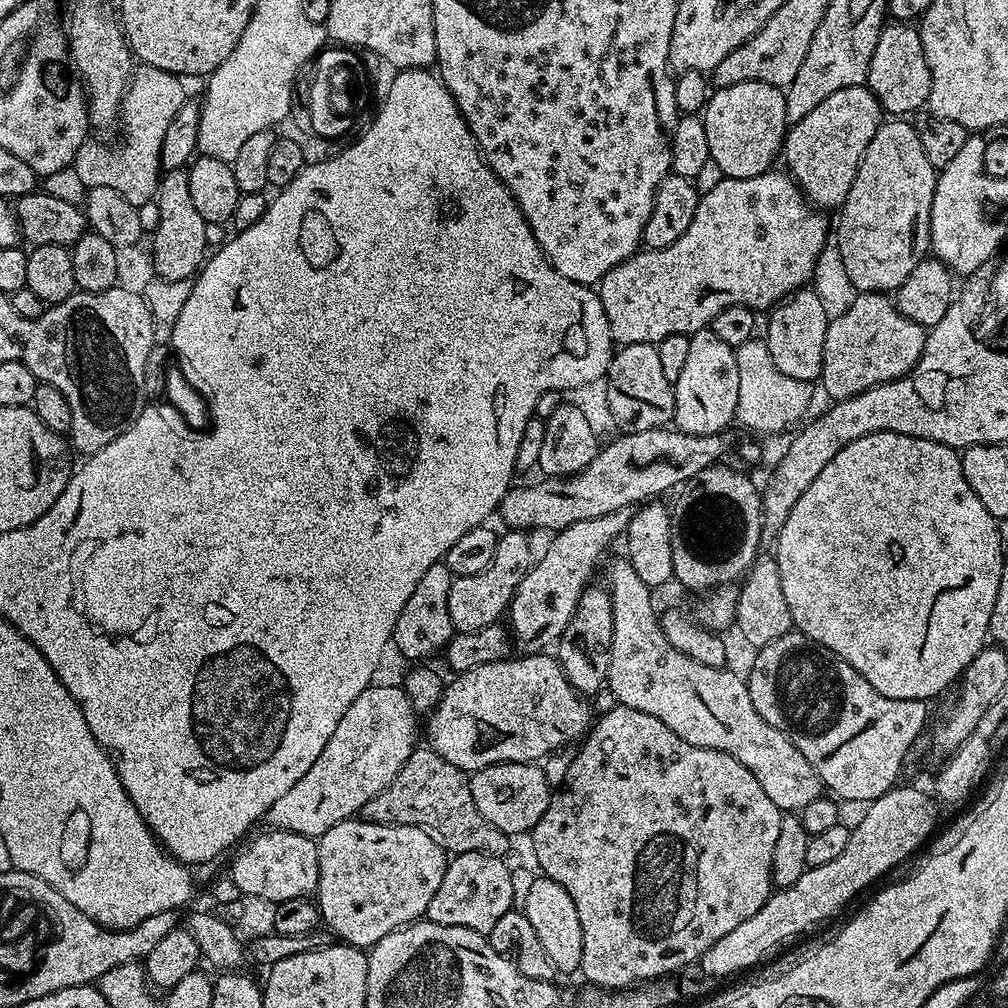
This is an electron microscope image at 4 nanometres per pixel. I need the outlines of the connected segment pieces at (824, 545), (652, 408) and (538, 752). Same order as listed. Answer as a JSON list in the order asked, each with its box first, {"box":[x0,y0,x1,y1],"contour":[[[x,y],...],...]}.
[{"box":[774,432,1006,701],"contour":[[[897,432],[866,434],[846,446],[842,446],[842,450],[838,450],[838,454],[834,454],[834,458],[830,458],[830,462],[826,462],[826,467],[819,472],[818,478],[814,478],[814,482],[810,482],[810,486],[806,486],[802,498],[798,498],[798,502],[794,502],[794,510],[790,510],[790,514],[786,518],[786,526],[782,526],[782,530],[777,532],[774,537],[774,543],[776,543],[774,559],[778,562],[778,574],[782,574],[782,591],[786,594],[786,606],[790,606],[790,618],[795,631],[801,632],[803,636],[810,638],[818,646],[822,646],[826,651],[842,658],[842,662],[854,666],[854,670],[858,670],[858,674],[862,674],[862,678],[866,678],[866,682],[870,682],[870,686],[874,686],[874,690],[878,690],[878,694],[886,694],[886,698],[931,701],[932,696],[946,691],[952,683],[953,687],[963,677],[966,666],[970,666],[970,662],[974,662],[974,658],[986,647],[986,641],[989,639],[990,610],[994,610],[994,598],[998,598],[998,582],[1002,582],[1002,570],[1006,567],[1004,548],[1000,545],[1001,525],[996,517],[990,514],[990,510],[986,510],[986,506],[982,506],[978,494],[974,494],[974,490],[970,490],[970,482],[966,482],[966,474],[962,474],[960,457],[961,453],[957,449],[947,448],[944,444],[926,438],[914,438]]]},{"box":[606,344,674,433],"contour":[[[626,344],[617,347],[608,364],[606,391],[613,422],[621,433],[663,429],[673,423],[674,386],[666,382],[666,373],[662,370],[654,344]]]},{"box":[427,654,594,774],"contour":[[[516,654],[516,657],[513,655],[498,662],[486,662],[459,673],[456,681],[445,687],[436,707],[427,713],[427,743],[430,747],[446,758],[446,762],[471,774],[502,762],[534,764],[543,761],[547,752],[556,752],[571,740],[579,741],[594,723],[592,708],[588,705],[591,703],[573,690],[555,655],[546,655]]]}]

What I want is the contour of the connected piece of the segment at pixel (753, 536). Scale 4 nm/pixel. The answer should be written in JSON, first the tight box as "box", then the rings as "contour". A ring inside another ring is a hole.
{"box":[670,462,764,594],"contour":[[[717,462],[711,464],[685,483],[682,488],[684,493],[677,498],[676,505],[672,504],[670,508],[672,520],[673,577],[675,583],[680,583],[682,587],[689,588],[692,592],[700,592],[699,594],[708,594],[711,593],[713,588],[722,588],[739,581],[757,559],[758,553],[756,551],[760,548],[760,540],[762,541],[762,533],[764,531],[764,502],[761,489],[759,487],[756,489],[755,482],[746,473],[735,472],[734,469],[727,468],[724,464],[726,463]]]}

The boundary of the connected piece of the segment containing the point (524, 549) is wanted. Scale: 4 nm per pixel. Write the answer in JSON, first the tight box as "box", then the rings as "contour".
{"box":[450,534,530,633],"contour":[[[524,534],[501,535],[496,542],[496,553],[482,574],[457,576],[450,586],[450,622],[457,633],[482,630],[497,623],[509,611],[509,604],[519,589],[525,573],[530,568],[530,546],[528,536]]]}

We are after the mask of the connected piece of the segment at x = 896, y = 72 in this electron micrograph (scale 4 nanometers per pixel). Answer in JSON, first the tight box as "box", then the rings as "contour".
{"box":[866,22,931,118],"contour":[[[892,22],[885,26],[880,32],[878,46],[874,46],[874,58],[870,58],[866,81],[867,88],[876,95],[885,113],[900,118],[908,114],[904,112],[921,111],[927,105],[931,81],[919,27],[908,22]]]}

